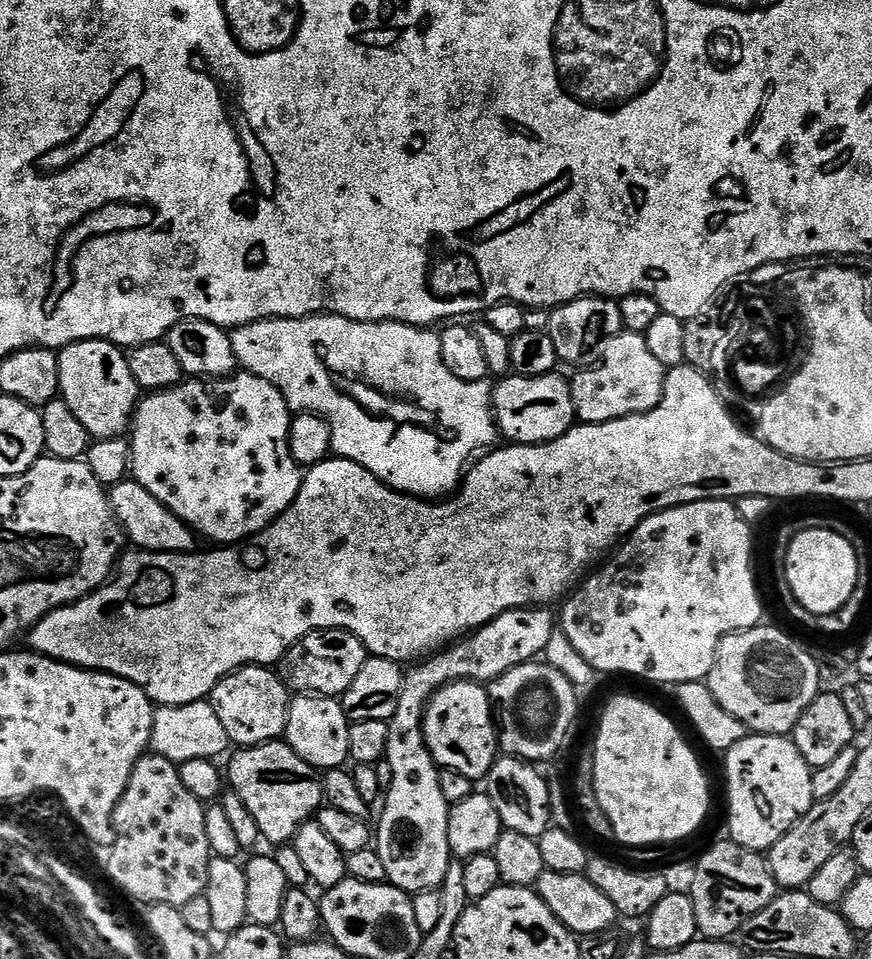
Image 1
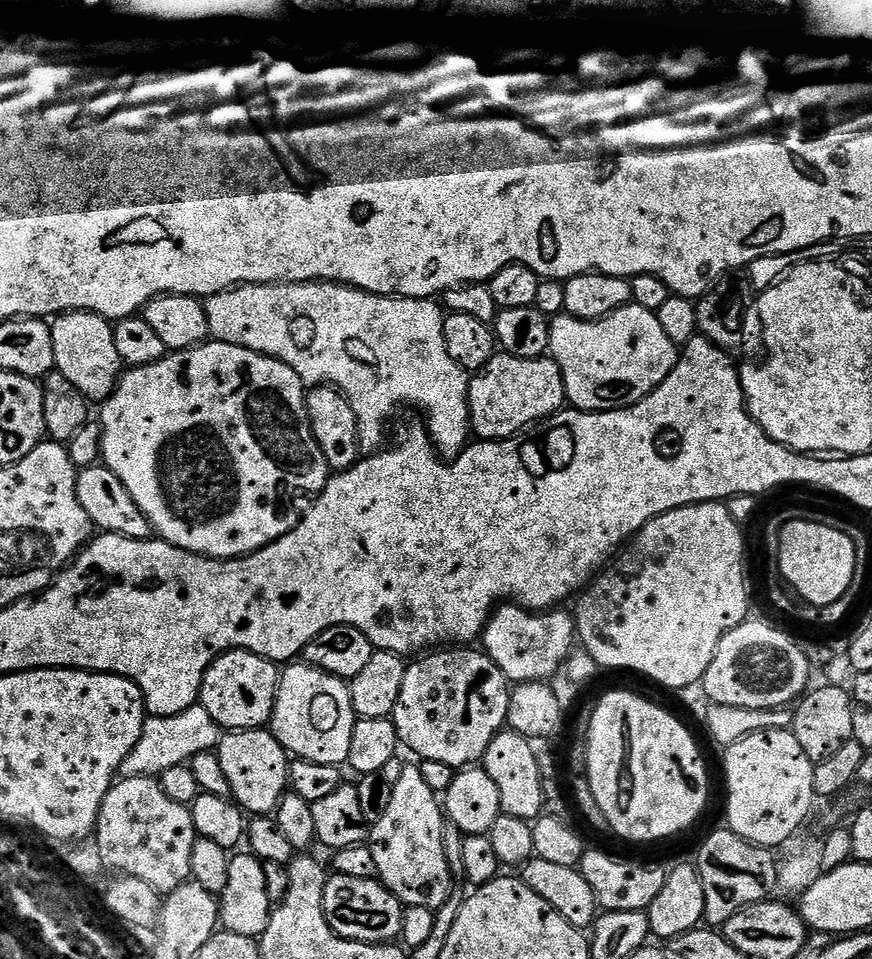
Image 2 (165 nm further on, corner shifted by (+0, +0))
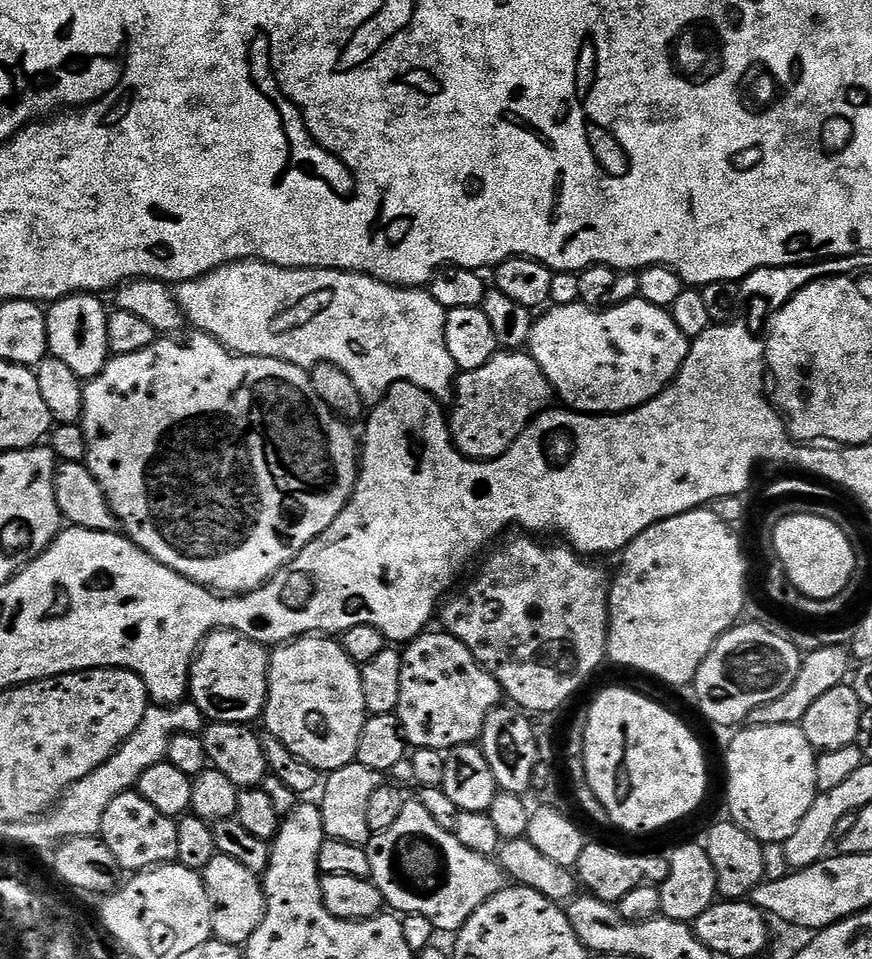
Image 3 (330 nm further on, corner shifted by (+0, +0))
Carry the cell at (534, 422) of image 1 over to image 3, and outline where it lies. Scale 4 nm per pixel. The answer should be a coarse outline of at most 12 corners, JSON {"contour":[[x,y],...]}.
{"contour":[[524,350],[460,372],[452,443],[498,458],[554,393]]}

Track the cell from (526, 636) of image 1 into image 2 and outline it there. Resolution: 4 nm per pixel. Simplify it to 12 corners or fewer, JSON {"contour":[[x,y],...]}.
{"contour":[[419,767],[370,828],[380,883],[439,910],[454,890],[446,816]]}

